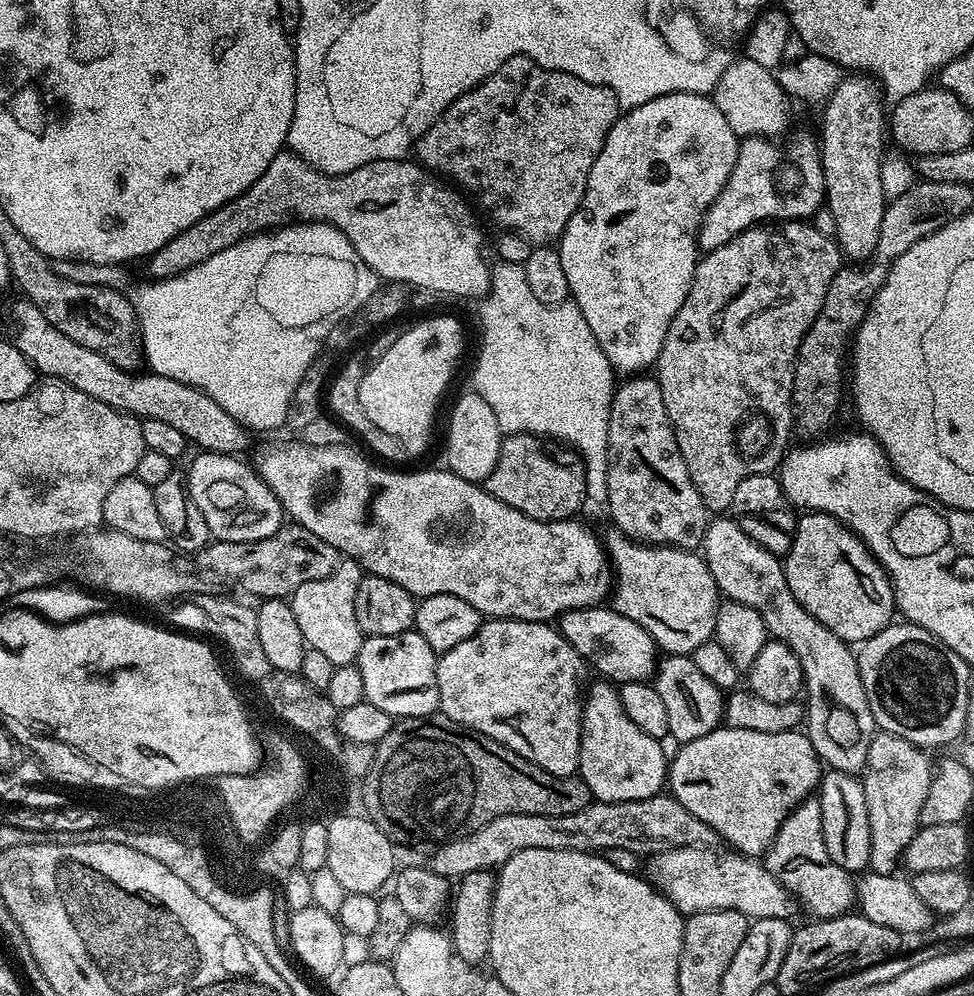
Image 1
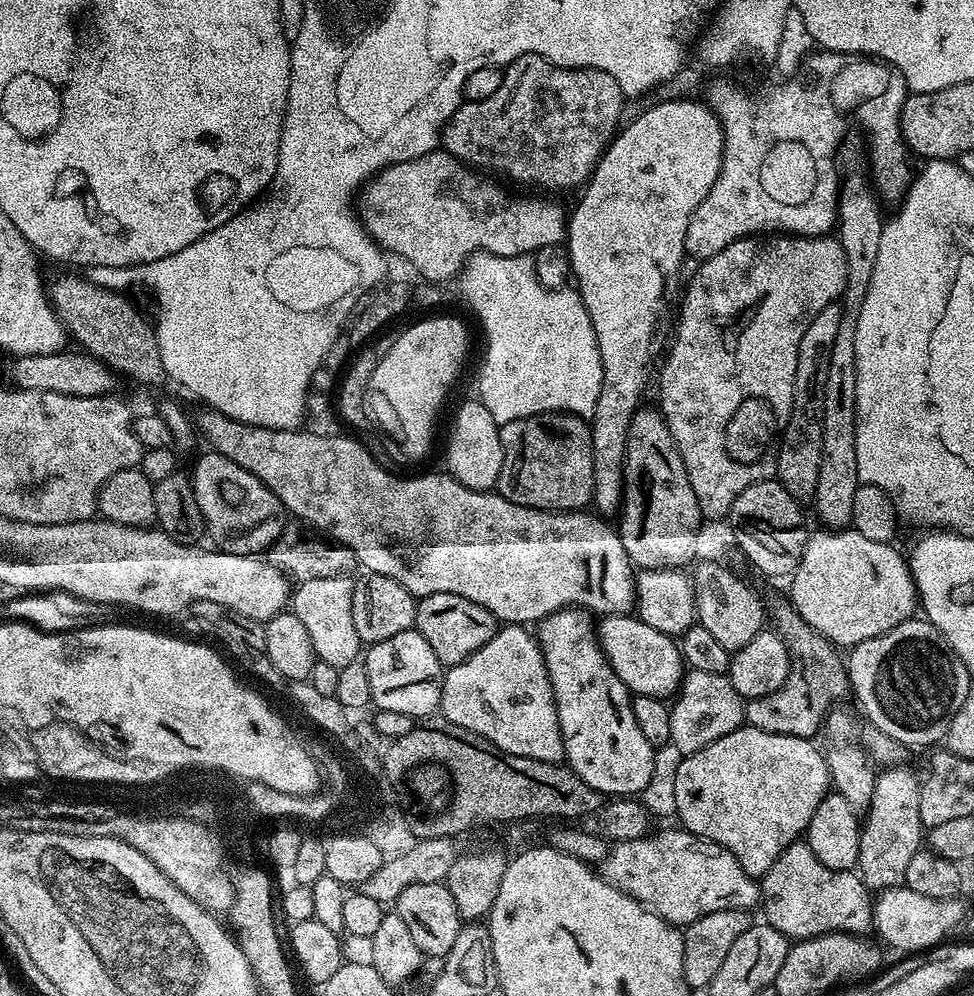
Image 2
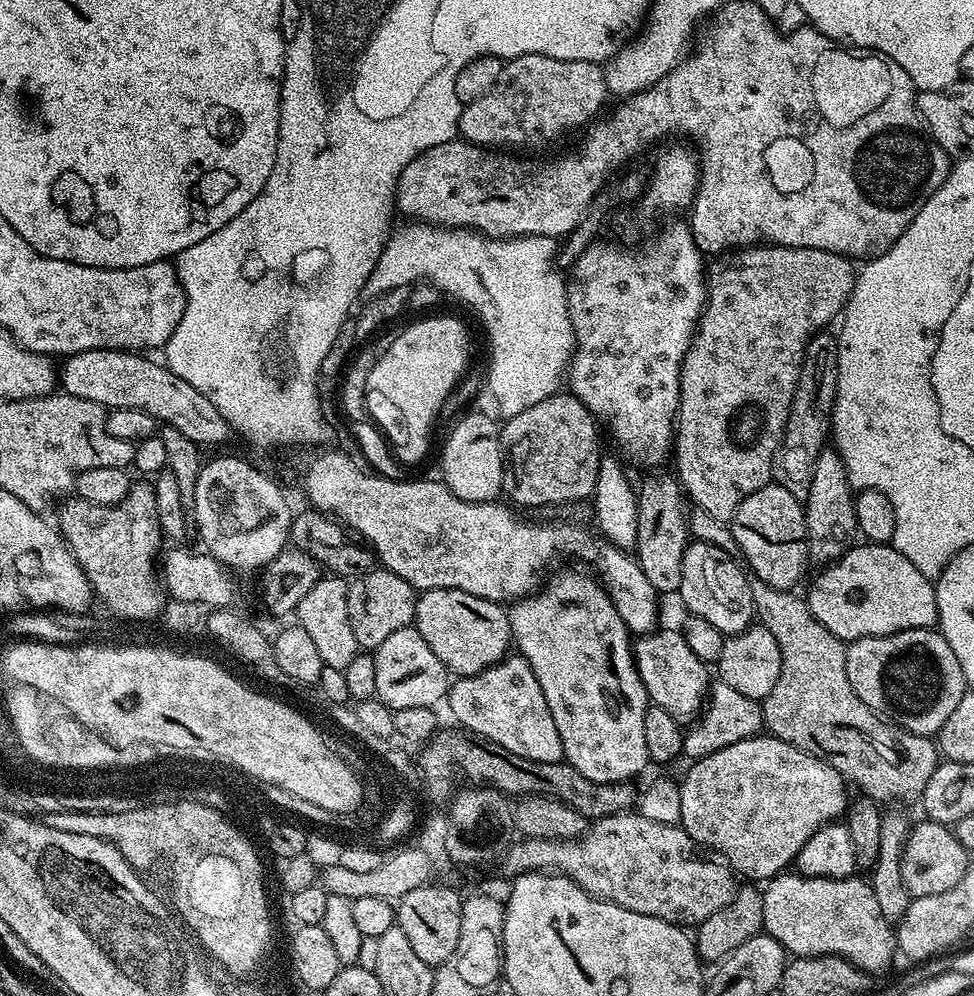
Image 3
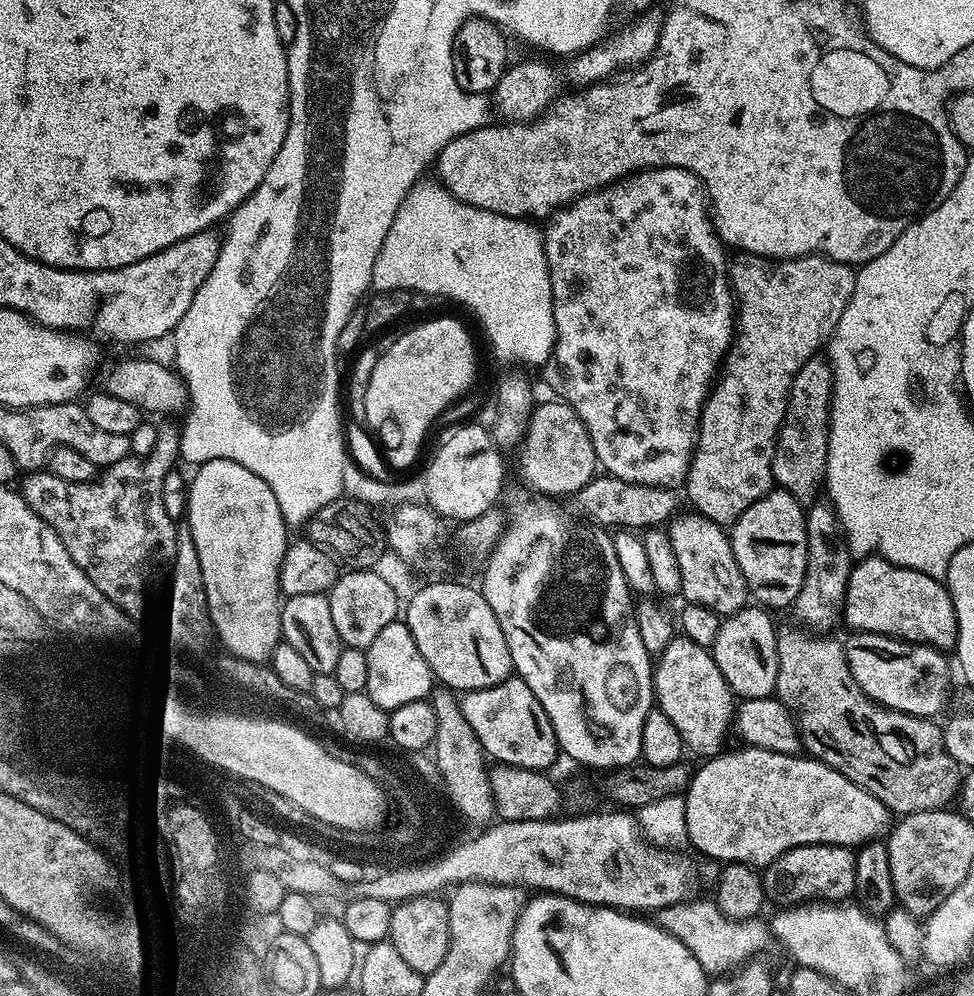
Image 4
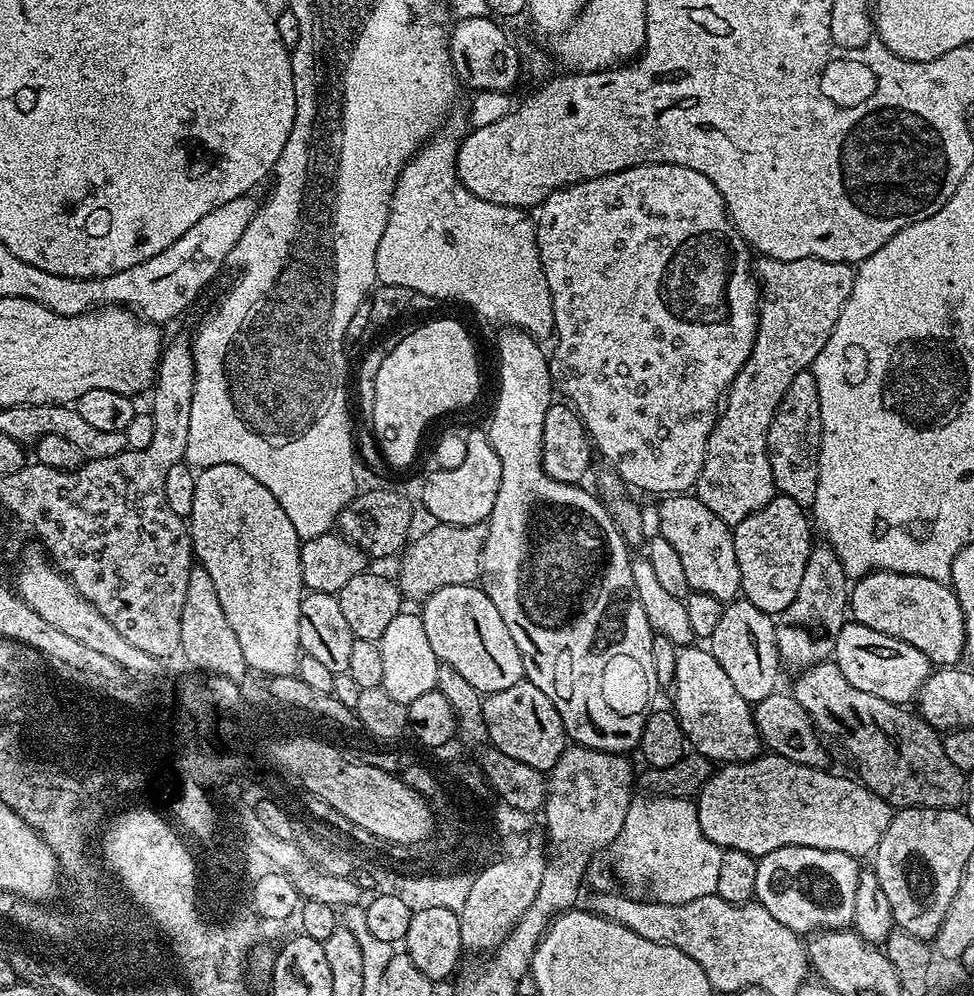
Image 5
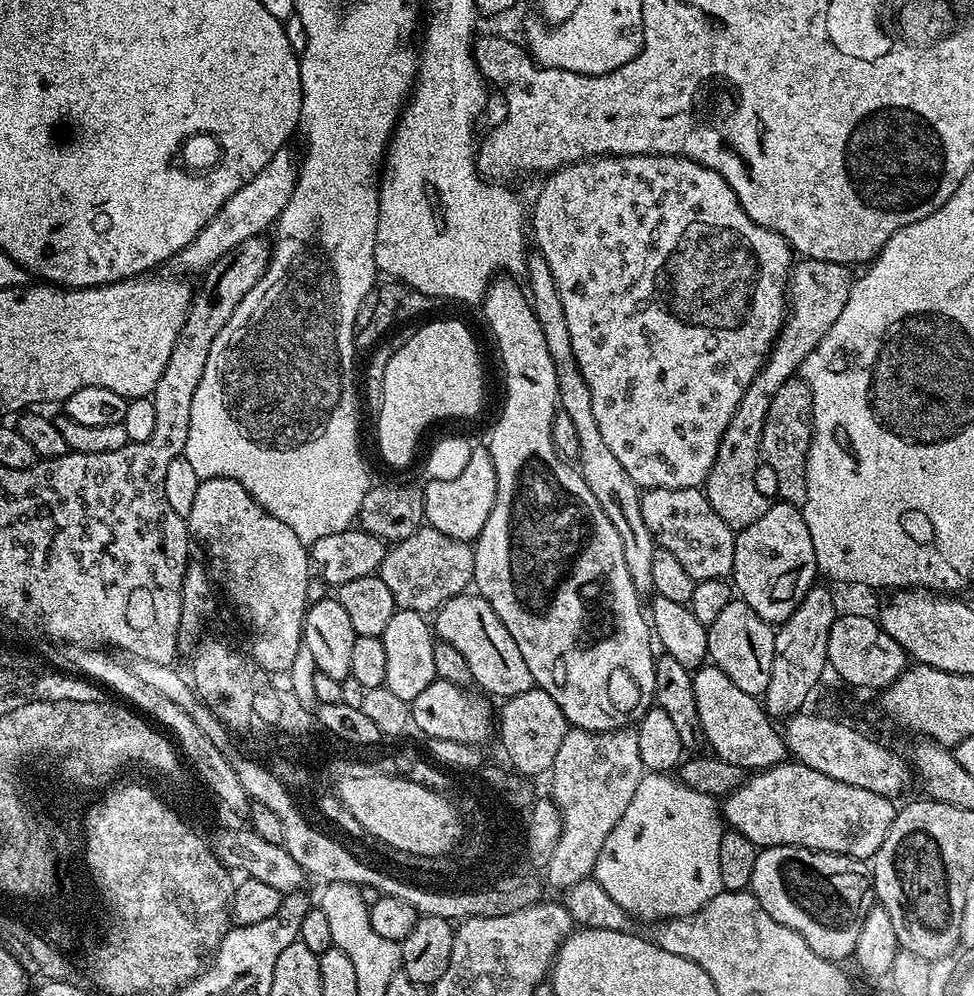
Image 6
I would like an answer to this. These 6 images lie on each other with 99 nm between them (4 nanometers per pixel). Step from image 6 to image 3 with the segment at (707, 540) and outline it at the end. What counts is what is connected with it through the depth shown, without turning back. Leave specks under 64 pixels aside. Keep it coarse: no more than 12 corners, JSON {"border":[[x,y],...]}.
{"border":[[695,539],[678,599],[725,638],[754,620],[749,573]]}

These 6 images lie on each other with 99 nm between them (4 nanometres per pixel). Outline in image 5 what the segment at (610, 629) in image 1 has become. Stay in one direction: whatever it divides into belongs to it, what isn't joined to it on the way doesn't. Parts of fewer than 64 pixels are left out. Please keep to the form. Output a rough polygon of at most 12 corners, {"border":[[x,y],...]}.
{"border":[[707,647],[676,653],[671,707],[708,760],[762,752],[753,705]]}

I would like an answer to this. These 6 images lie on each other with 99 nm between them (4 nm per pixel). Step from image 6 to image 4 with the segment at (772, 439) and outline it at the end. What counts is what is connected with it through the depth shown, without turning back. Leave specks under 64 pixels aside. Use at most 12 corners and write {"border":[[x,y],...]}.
{"border":[[832,365],[798,370],[772,479],[805,506],[828,461]]}

